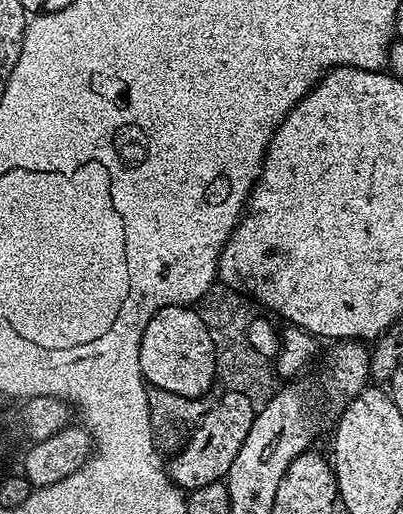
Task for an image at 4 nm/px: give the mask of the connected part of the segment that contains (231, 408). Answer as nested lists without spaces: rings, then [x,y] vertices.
[[[225,391],[221,395],[217,405],[210,404],[206,408],[197,426],[186,437],[184,445],[168,458],[169,477],[182,491],[192,491],[199,487],[207,487],[207,483],[225,481],[231,471],[231,463],[235,463],[235,455],[239,455],[239,447],[243,447],[243,443],[247,440],[251,423],[257,418],[257,409],[248,394]]]

